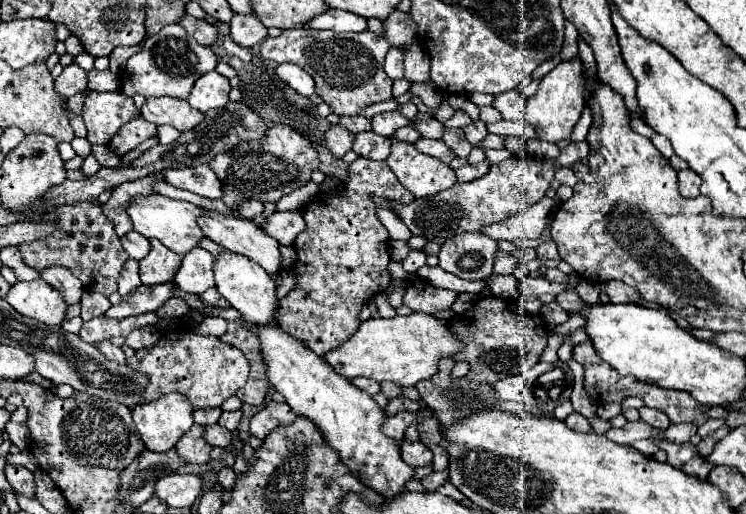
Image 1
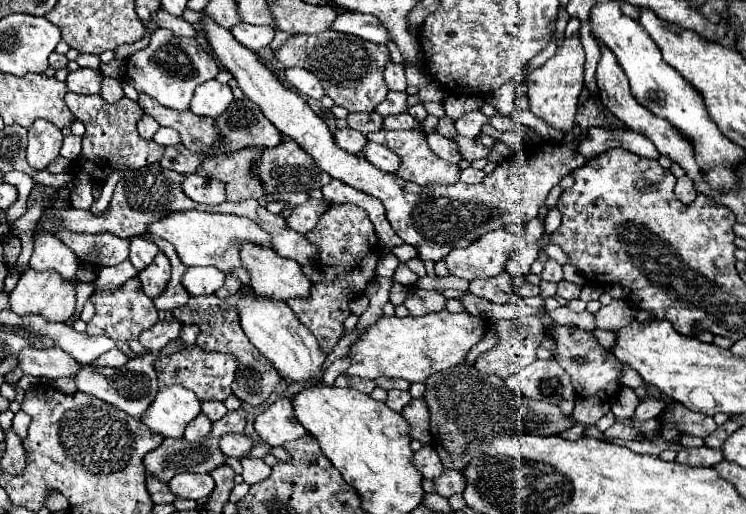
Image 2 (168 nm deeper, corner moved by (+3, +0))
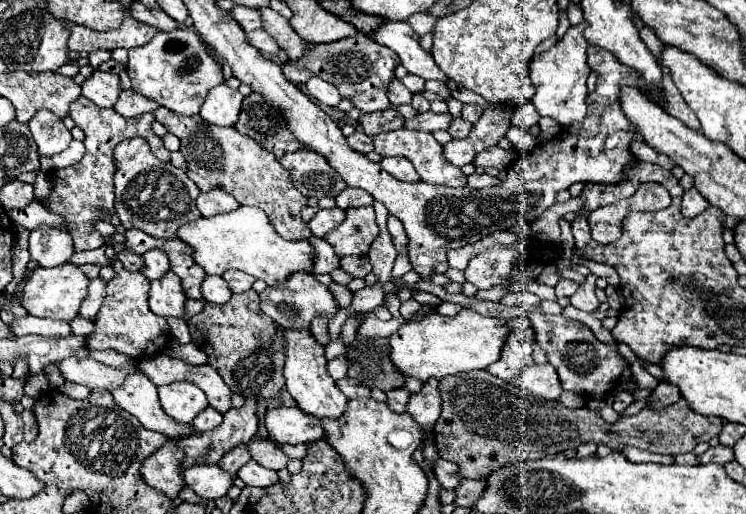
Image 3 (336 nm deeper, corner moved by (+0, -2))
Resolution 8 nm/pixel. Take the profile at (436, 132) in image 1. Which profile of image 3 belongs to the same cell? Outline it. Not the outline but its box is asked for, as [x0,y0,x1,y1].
[448,118,472,138]

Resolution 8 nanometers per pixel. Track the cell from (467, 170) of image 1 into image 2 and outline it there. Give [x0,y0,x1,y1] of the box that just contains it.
[461,168,485,184]

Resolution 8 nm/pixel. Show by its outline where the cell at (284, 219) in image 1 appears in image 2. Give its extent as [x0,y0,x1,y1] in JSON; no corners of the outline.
[285,198,327,232]

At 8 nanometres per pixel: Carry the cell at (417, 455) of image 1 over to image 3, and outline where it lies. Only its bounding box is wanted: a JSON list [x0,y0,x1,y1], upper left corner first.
[434,460,462,490]

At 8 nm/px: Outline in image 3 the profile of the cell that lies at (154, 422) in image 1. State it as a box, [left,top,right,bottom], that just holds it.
[158,382,208,424]

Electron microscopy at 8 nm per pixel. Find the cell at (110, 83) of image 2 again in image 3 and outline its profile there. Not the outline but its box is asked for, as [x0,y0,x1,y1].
[114,90,160,118]

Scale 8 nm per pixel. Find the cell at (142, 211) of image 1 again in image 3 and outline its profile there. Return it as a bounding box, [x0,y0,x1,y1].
[178,206,314,286]

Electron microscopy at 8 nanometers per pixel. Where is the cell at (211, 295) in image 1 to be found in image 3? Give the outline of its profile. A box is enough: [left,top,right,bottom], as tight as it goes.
[222,270,256,294]

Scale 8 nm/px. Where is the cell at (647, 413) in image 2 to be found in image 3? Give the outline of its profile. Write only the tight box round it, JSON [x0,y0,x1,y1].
[650,382,682,410]

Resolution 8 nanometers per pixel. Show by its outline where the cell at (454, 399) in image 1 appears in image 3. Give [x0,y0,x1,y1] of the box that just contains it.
[434,370,722,478]

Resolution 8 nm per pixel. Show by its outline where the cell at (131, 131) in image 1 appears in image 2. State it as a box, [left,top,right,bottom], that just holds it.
[137,116,159,140]

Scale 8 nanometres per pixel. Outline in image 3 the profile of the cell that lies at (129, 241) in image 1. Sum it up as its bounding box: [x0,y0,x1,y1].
[140,250,170,280]

